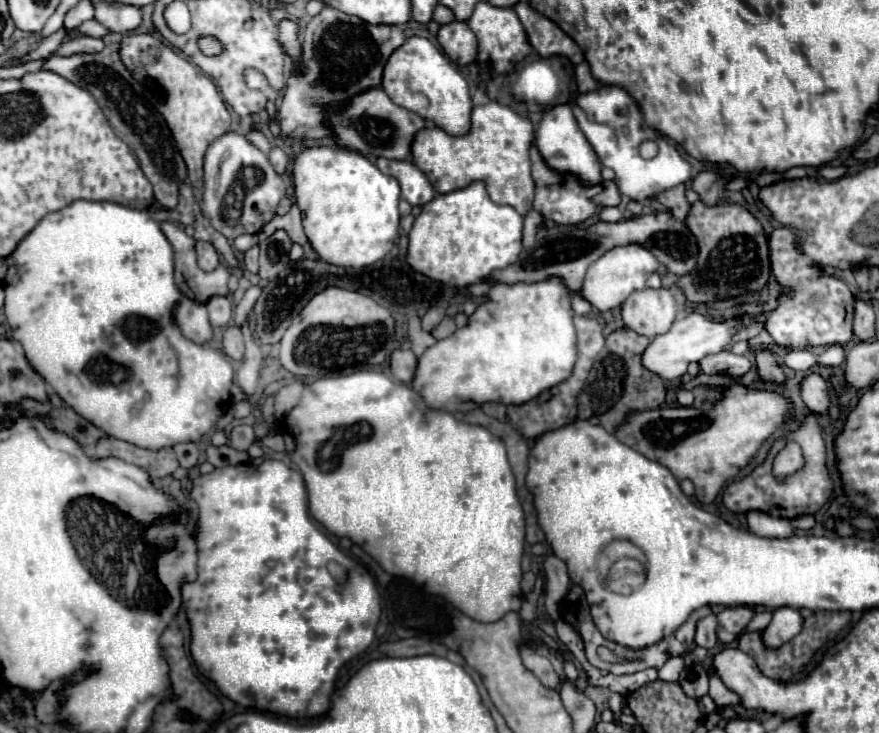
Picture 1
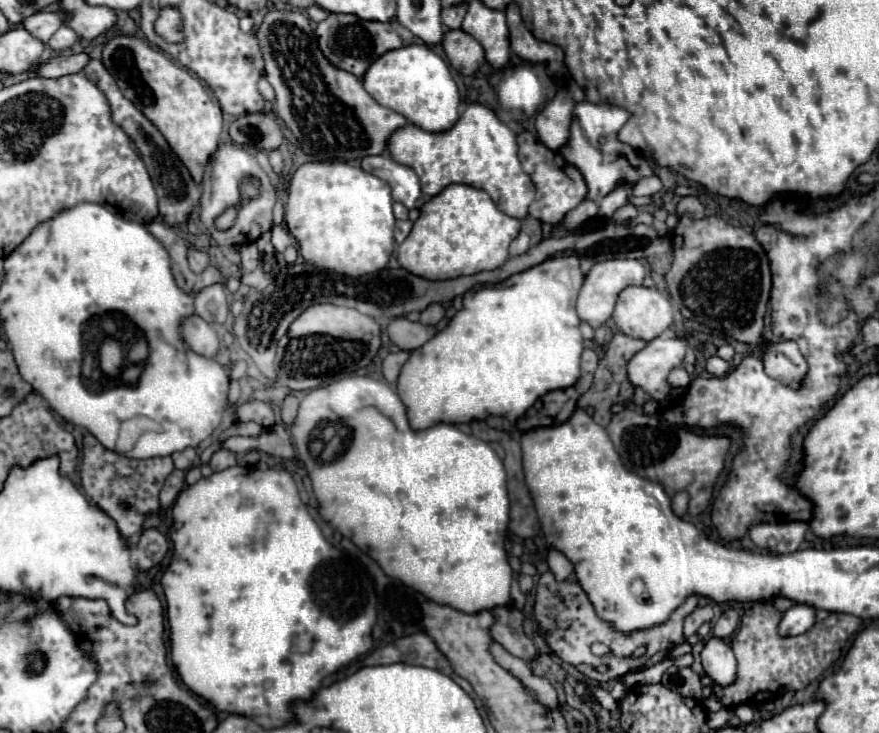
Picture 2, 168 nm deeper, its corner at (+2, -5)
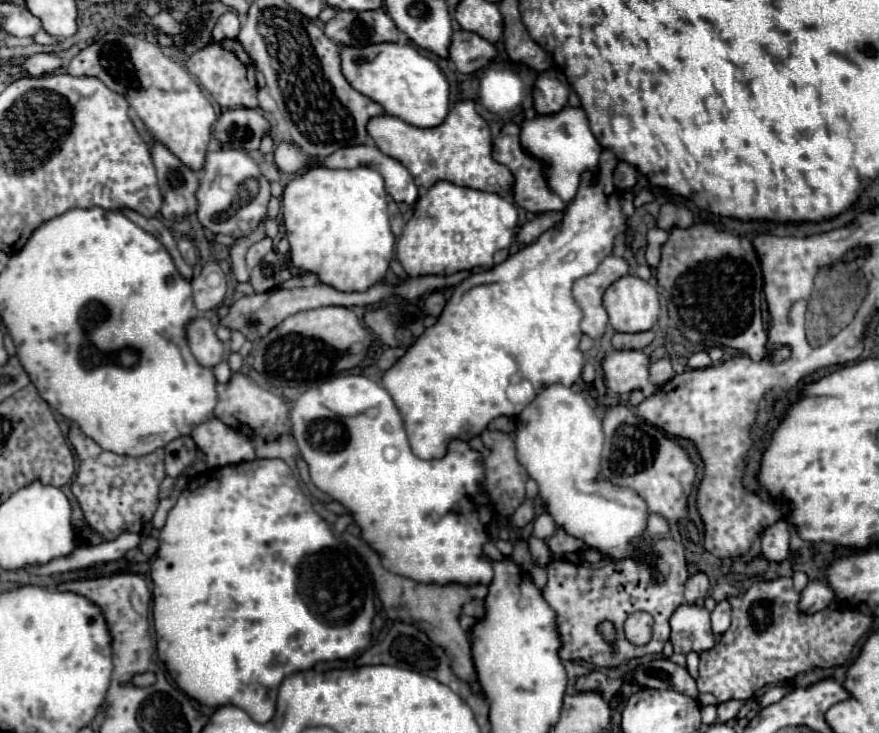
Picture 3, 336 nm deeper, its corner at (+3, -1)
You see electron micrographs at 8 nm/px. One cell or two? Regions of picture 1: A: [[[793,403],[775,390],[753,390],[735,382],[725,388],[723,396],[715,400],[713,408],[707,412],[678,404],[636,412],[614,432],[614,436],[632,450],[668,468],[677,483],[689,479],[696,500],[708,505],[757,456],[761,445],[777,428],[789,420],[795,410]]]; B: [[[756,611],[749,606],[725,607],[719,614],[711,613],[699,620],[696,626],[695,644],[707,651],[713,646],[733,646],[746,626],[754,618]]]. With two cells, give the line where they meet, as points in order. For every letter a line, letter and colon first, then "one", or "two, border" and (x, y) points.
A: one
B: two, border (716, 615), (716, 636), (719, 643)

